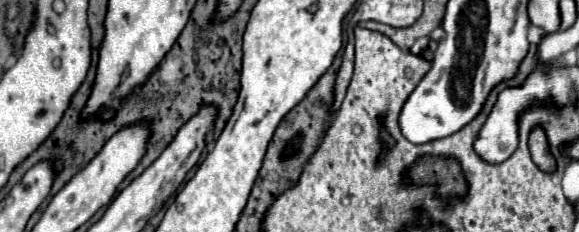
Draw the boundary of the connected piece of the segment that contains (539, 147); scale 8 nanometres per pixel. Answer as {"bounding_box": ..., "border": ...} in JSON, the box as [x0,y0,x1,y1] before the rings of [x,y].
{"bounding_box":[528,126,556,172],"border":[[[536,126],[536,128],[530,130],[528,148],[530,148],[530,154],[532,154],[534,164],[542,172],[554,172],[556,170],[556,158],[550,152],[550,144],[548,144],[548,136],[546,136],[544,128]]]}

